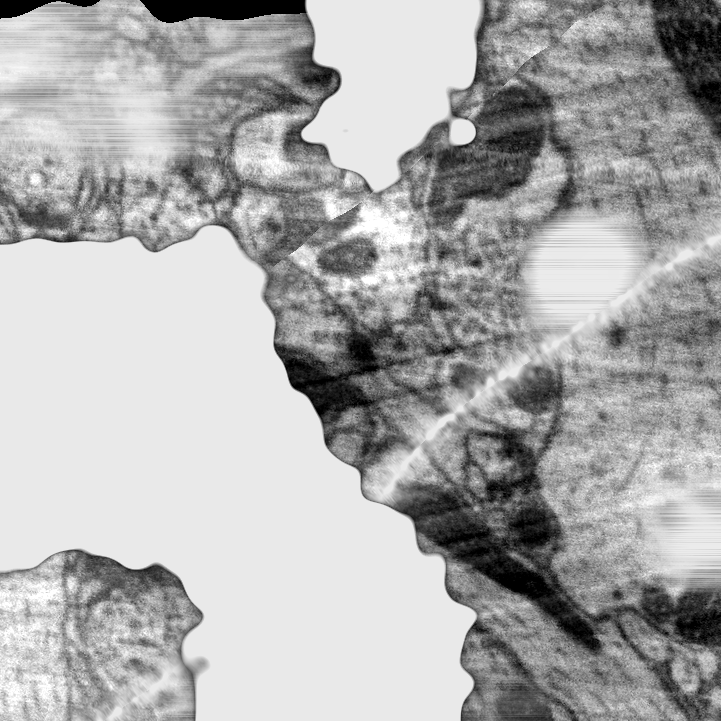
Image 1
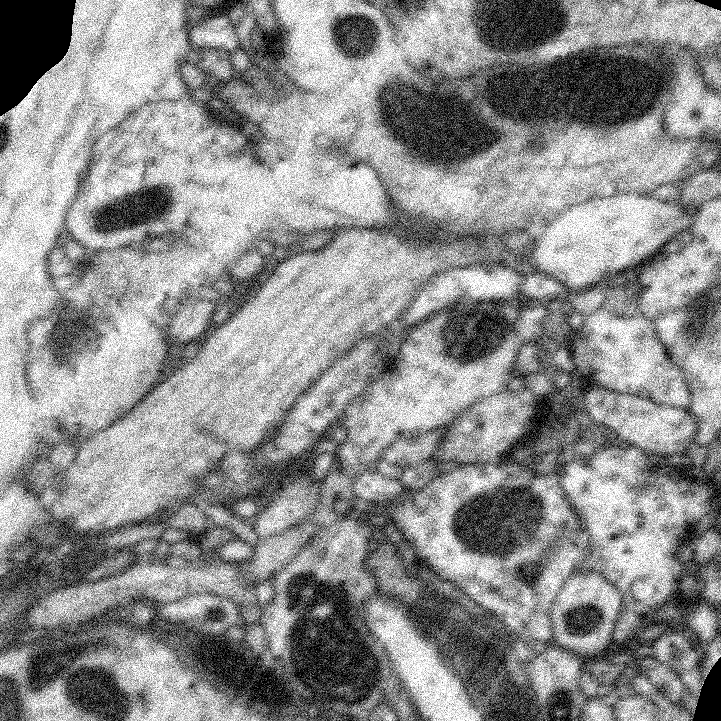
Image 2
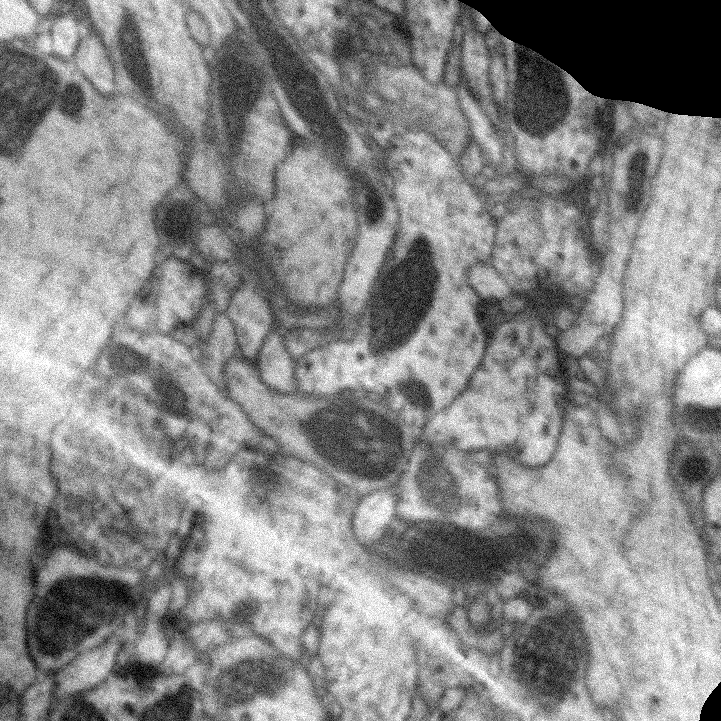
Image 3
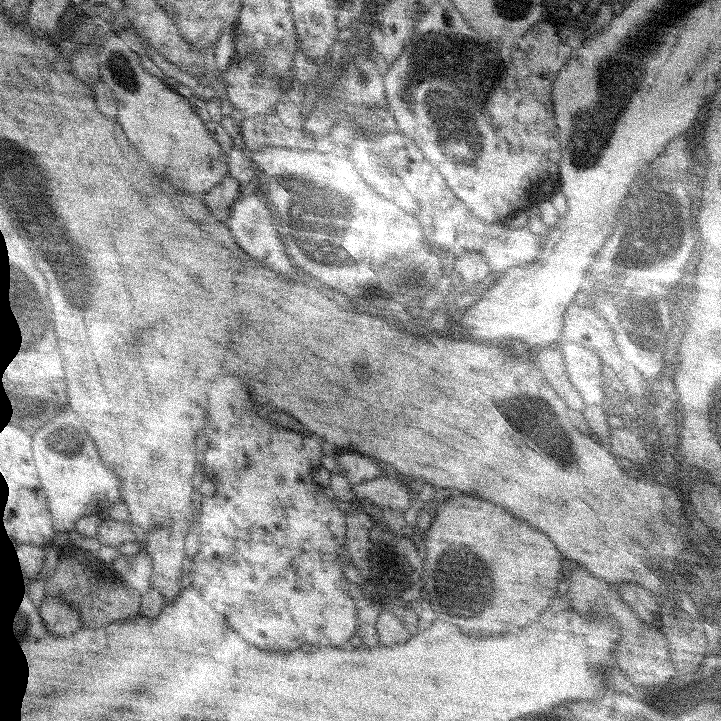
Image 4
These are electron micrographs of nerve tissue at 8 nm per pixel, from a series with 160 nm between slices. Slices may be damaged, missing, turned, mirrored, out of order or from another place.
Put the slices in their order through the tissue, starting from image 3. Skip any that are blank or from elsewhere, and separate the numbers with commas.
3, 1, 4, 2

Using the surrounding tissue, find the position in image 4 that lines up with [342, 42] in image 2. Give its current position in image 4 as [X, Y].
[80, 453]

